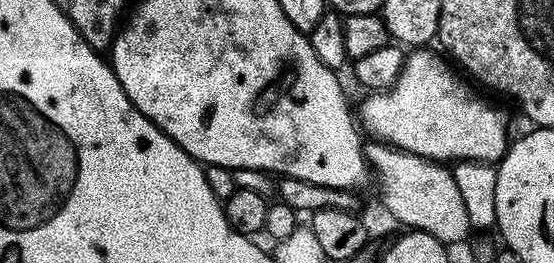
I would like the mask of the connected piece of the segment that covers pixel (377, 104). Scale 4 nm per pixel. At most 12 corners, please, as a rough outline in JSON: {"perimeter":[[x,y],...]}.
{"perimeter":[[414,48],[364,132],[428,161],[500,162],[504,115]]}

